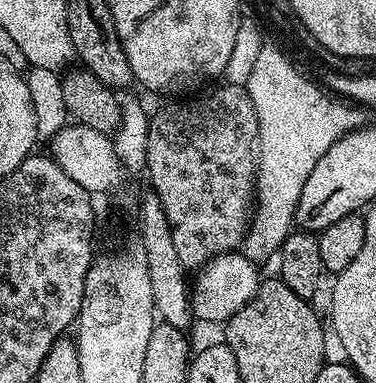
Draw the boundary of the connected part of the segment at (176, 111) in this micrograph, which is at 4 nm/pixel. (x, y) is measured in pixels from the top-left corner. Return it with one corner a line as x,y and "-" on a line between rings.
223,84
220,90
204,98
171,102
150,115
145,174
151,177
150,189
160,198
161,208
171,225
177,256
188,271
198,271
218,254
229,254
242,247
247,227
253,221
258,141
257,112
249,92
242,86

